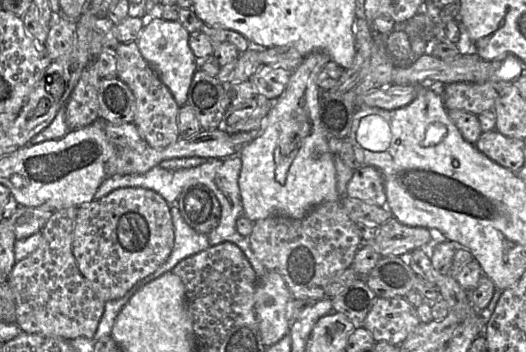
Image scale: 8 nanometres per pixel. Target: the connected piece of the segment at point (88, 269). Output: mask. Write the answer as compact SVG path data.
M119 188L78 207L72 253L81 274L104 302L123 298L135 284L154 273L169 258L173 246L170 205L153 190Z

